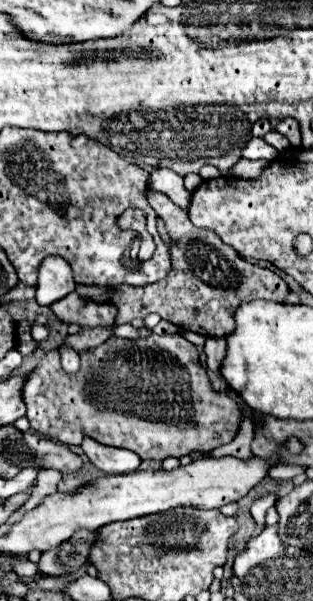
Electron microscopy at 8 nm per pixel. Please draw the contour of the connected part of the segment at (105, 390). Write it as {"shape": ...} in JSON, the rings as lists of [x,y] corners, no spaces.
{"shape":[[[151,334],[149,338],[139,340],[123,340],[111,336],[101,346],[81,354],[81,368],[77,374],[63,372],[59,364],[59,352],[51,350],[29,374],[23,388],[23,400],[31,428],[47,438],[79,446],[83,436],[91,436],[101,444],[127,448],[141,460],[159,462],[169,456],[181,458],[193,450],[209,452],[231,442],[235,432],[239,430],[241,420],[239,406],[231,398],[225,398],[225,394],[213,390],[207,370],[199,362],[197,348],[181,334]]]}

